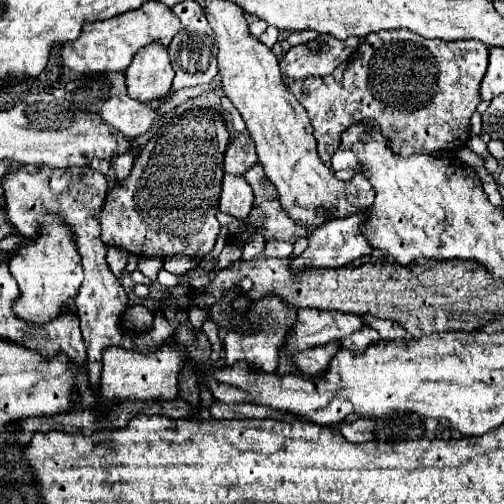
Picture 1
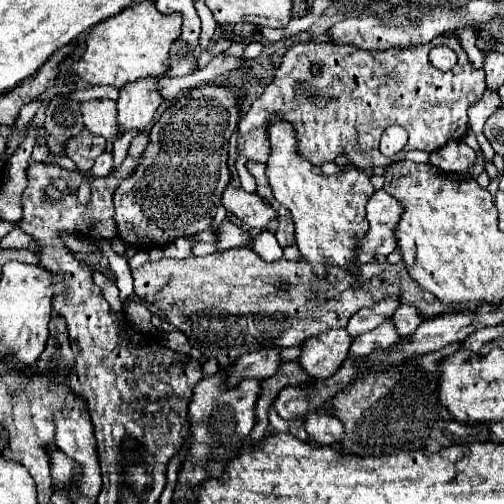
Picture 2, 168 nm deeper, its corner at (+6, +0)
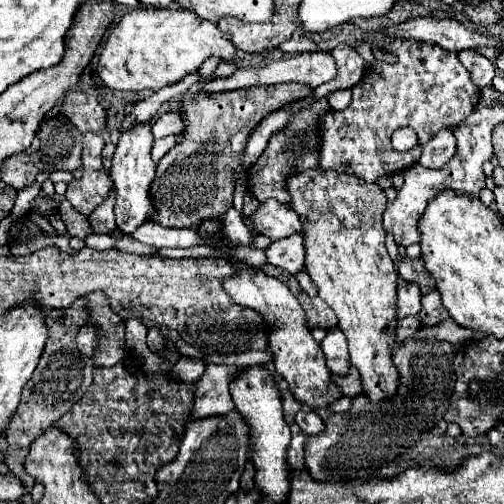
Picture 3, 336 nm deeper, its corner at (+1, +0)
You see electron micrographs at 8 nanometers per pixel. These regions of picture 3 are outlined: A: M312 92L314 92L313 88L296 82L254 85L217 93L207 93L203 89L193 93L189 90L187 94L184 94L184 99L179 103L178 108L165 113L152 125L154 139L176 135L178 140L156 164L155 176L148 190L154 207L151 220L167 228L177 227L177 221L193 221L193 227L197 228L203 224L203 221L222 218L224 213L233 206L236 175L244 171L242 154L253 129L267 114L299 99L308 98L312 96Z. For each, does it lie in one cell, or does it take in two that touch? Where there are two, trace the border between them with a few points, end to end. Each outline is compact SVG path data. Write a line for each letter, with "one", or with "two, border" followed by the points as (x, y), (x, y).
A: two, border (178, 107), (182, 116), (183, 127), (175, 134)

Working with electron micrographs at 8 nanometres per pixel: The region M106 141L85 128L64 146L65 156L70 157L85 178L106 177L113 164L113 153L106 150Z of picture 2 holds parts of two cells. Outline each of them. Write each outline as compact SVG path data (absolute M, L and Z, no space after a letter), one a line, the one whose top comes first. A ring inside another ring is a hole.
M85 128L78 136L70 138L70 141L64 146L65 156L70 157L77 170L85 178L91 178L91 169L93 169L95 159L107 151L106 141Z
M104 151L104 153L101 153L101 155L95 159L93 169L91 169L91 176L93 178L106 177L110 174L113 164L112 155L113 153L110 153L110 151Z

